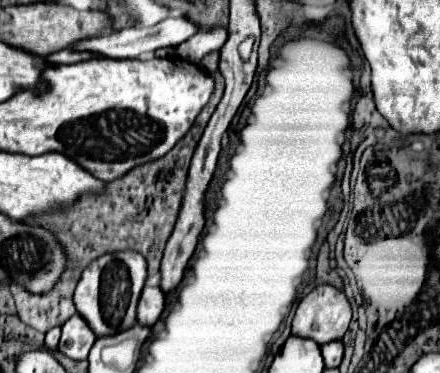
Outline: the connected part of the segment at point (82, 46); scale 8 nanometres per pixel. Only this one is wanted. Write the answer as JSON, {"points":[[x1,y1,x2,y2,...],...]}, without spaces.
{"points":[[177,16,177,18,165,18,155,26,131,26,131,28,123,28,117,32,111,32,109,36,103,38,89,38,89,40,79,40,71,46,71,50,75,52,91,52,91,54,99,54,103,58,115,58,115,60,123,60,123,58,135,58,135,60,153,60,155,58,155,50,159,48,175,48,181,42,189,40,193,34,197,34,197,24,191,22,187,16]]}

